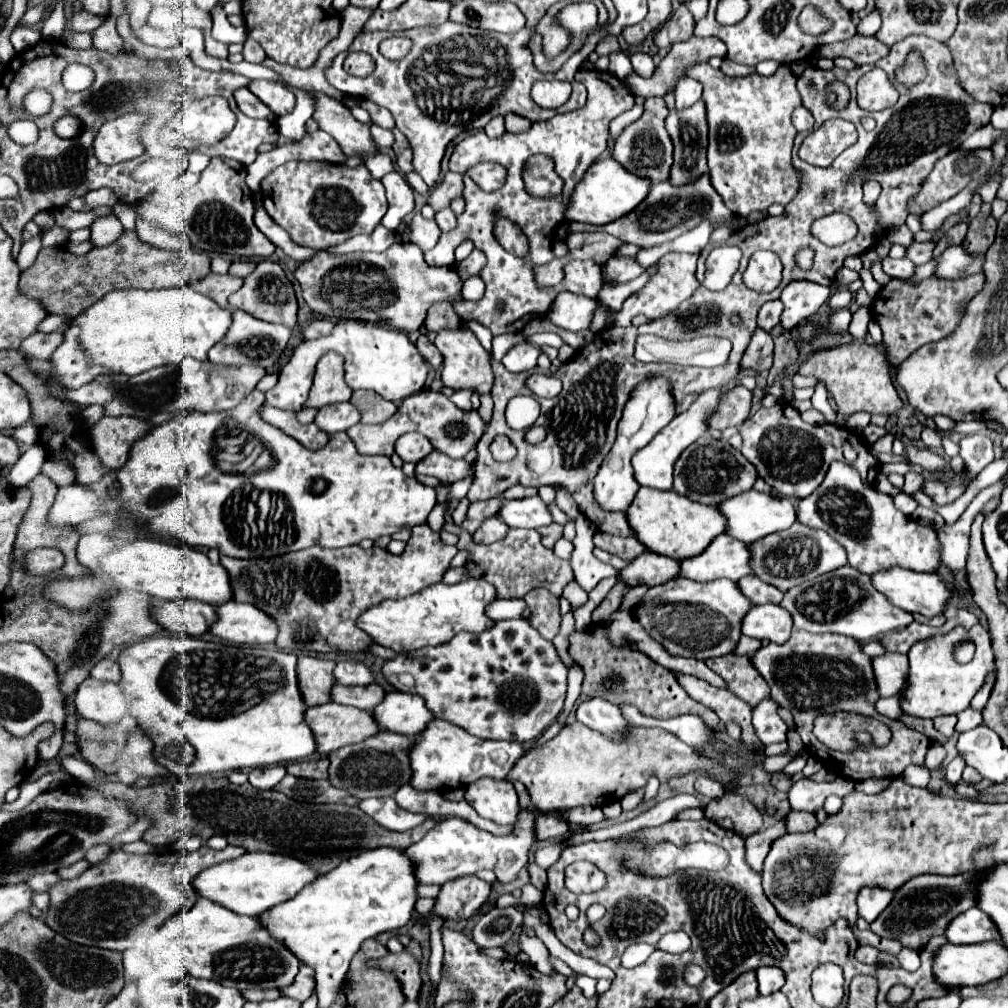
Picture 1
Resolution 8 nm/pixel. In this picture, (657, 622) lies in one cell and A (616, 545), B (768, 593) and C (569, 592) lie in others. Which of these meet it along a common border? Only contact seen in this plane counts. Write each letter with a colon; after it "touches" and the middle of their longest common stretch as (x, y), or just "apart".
A: apart
B: touches (744, 594)
C: apart

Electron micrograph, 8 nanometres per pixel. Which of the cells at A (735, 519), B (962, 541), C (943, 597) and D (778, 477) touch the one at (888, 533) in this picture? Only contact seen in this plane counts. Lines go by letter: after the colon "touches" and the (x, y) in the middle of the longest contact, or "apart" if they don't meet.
A: touches (796, 512)
B: touches (940, 547)
C: touches (903, 567)
D: touches (828, 468)

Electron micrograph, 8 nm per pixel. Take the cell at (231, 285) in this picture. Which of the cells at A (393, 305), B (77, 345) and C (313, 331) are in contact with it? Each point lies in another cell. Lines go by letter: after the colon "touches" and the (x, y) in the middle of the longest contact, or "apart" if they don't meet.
A: apart
B: touches (208, 297)
C: apart

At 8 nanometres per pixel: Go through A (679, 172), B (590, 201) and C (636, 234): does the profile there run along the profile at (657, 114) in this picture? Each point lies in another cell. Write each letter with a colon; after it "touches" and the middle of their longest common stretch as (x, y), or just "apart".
A: touches (671, 140)
B: touches (631, 170)
C: touches (660, 181)

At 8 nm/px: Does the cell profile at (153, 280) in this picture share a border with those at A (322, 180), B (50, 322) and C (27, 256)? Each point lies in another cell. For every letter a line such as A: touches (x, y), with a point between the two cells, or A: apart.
A: apart
B: touches (62, 315)
C: touches (34, 261)

